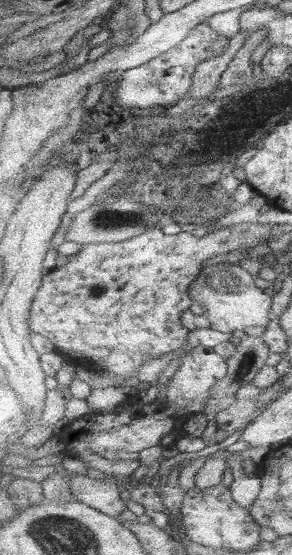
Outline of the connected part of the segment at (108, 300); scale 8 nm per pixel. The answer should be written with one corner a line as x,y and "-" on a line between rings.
238,223
199,237
191,234
191,226
173,235
165,234
162,226
155,226
125,242
83,245
65,265
45,272
42,284
31,304
29,326
34,327
37,334
46,336
56,347
56,351
61,349
76,352
76,358
85,358
97,365
95,372
106,376
93,384
93,389
115,387
119,380
134,384
137,382
135,371
143,362
173,352
181,348
181,344
187,340
189,330
183,326
181,316
193,304
190,286
200,275
203,260
241,248
251,249
262,240
269,239
273,228
275,225
271,223

